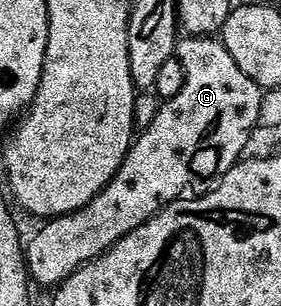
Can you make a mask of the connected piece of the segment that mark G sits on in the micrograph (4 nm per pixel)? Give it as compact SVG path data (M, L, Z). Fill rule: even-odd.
M178 38L175 58L185 70L183 89L179 89L179 97L164 100L153 124L142 135L140 132L134 138L133 146L129 148L129 156L123 161L116 177L86 207L59 219L48 220L42 226L45 228L30 243L28 240L25 262L29 265L30 280L36 286L38 283L39 286L50 289L60 287L84 263L106 255L120 239L139 229L169 204L176 203L190 193L200 192L206 185L220 180L221 176L227 174L241 159L243 145L247 145L249 134L261 121L261 106L265 100L261 87L255 85L255 81L251 81L251 77L247 77L247 73L243 73L239 65L235 65L235 57L227 53L220 38Z

